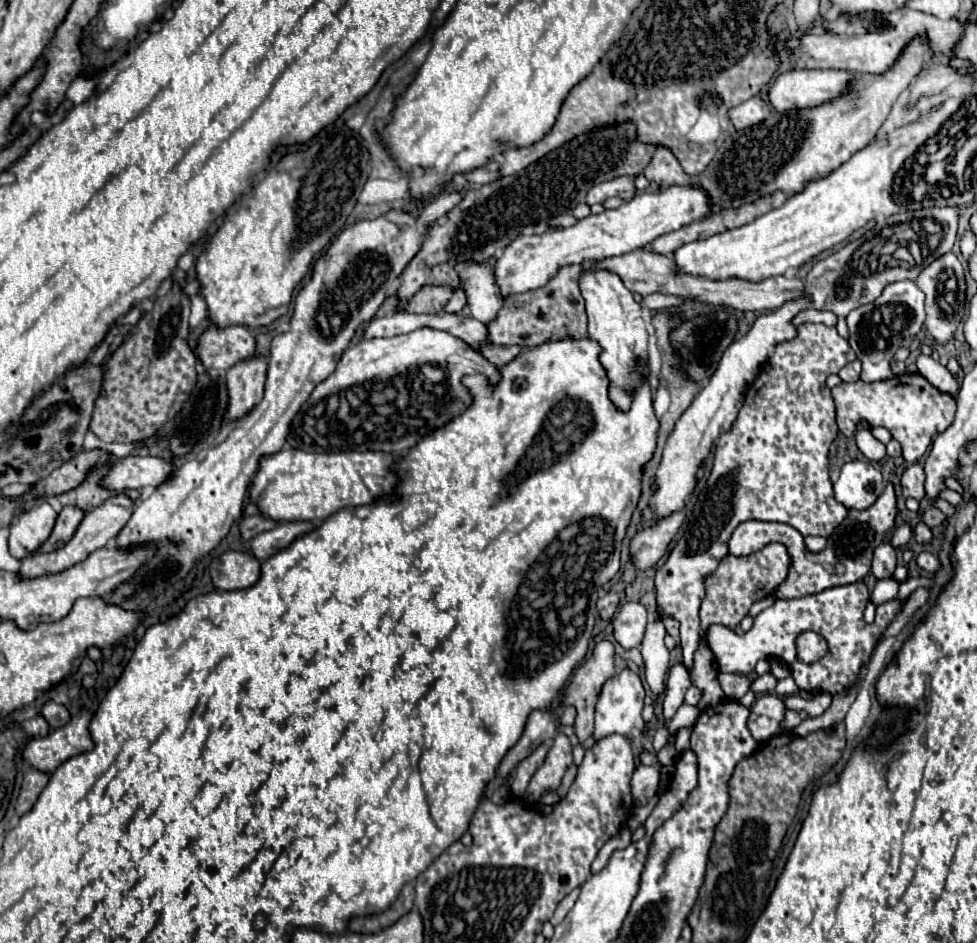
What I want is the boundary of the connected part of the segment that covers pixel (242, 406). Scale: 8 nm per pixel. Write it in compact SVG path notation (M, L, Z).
M261 356L243 360L227 370L229 404L227 416L223 416L225 422L243 418L247 412L251 412L251 408L255 408L255 404L259 404L259 400L263 398L265 376L267 364Z

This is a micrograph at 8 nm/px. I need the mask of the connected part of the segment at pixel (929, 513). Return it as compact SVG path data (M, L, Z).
M929 506L929 508L923 512L923 522L925 522L929 528L937 528L937 526L941 526L941 524L945 522L945 514L943 514L939 508Z

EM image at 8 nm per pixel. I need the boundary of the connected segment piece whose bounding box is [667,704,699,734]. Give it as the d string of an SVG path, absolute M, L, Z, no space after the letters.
M683 704L677 714L667 722L669 726L669 732L675 734L679 728L687 728L687 726L693 726L699 718L699 708L697 706L689 706L689 704Z

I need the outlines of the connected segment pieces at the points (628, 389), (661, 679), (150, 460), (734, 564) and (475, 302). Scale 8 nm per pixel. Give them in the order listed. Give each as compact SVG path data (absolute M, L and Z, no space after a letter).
M609 270L587 272L579 280L581 294L587 304L589 318L589 340L601 346L599 362L603 364L609 378L609 400L621 412L627 412L639 384L651 376L649 368L649 332L643 318L639 316L641 306L633 300L633 294L623 286L621 278Z
M655 614L651 622L647 624L645 638L641 642L641 654L645 660L645 680L651 688L651 692L657 696L663 694L665 690L665 676L669 670L669 650L663 642L665 638L665 626L663 626L663 616Z
M129 456L117 460L101 486L109 490L131 488L141 490L141 500L146 500L154 490L175 472L175 464L155 456Z
M769 542L749 556L737 558L727 554L725 558L721 558L717 570L705 576L707 596L701 604L701 628L707 630L711 624L723 624L727 628L739 626L739 622L747 616L751 604L771 596L777 590L777 586L787 578L789 564L789 552L779 542Z
M463 262L463 264L457 264L457 272L461 276L463 290L467 294L469 314L483 324L489 324L491 320L495 320L499 308L503 306L503 298L495 284L493 264Z

